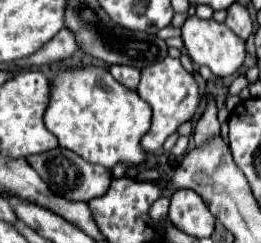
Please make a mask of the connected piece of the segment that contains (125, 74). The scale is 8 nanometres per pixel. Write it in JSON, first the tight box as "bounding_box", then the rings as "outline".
{"bounding_box":[110,66,140,90],"outline":[[[112,66],[110,68],[110,74],[120,84],[124,84],[126,88],[132,88],[132,90],[136,90],[136,84],[140,82],[140,70],[136,70],[132,66]]]}

